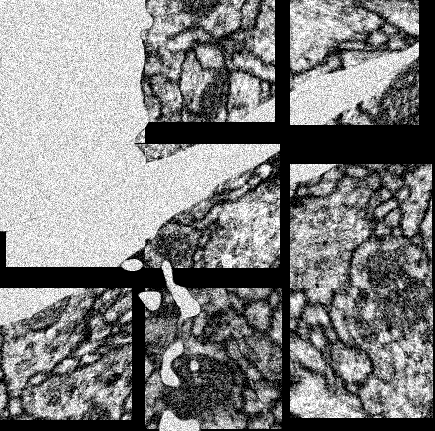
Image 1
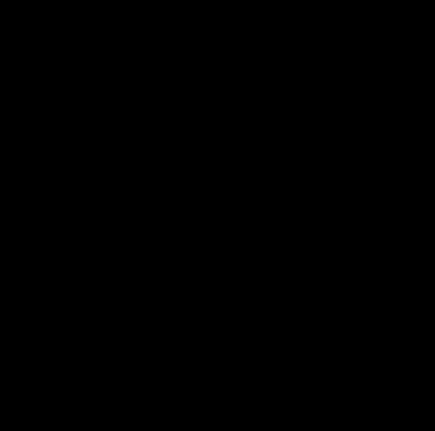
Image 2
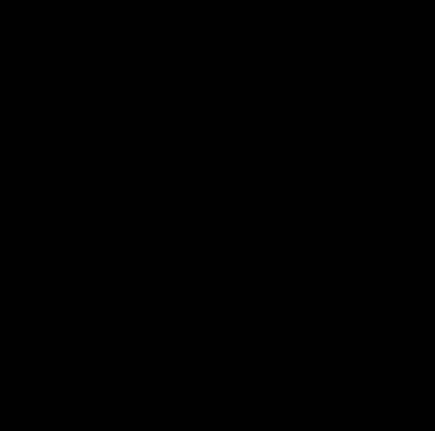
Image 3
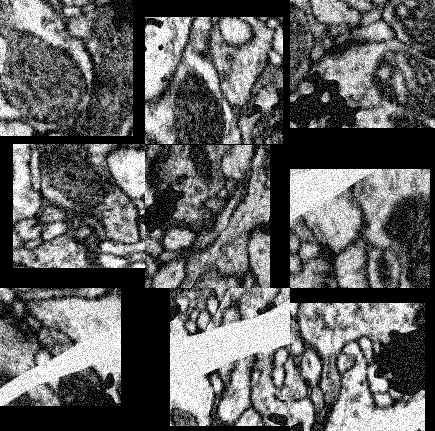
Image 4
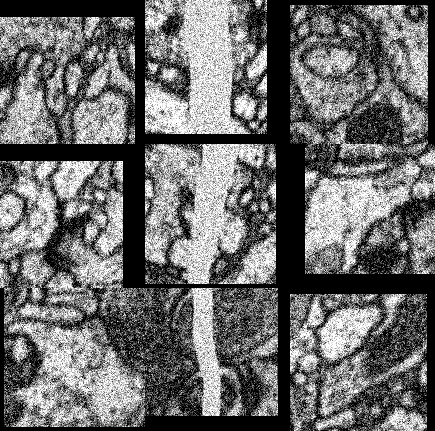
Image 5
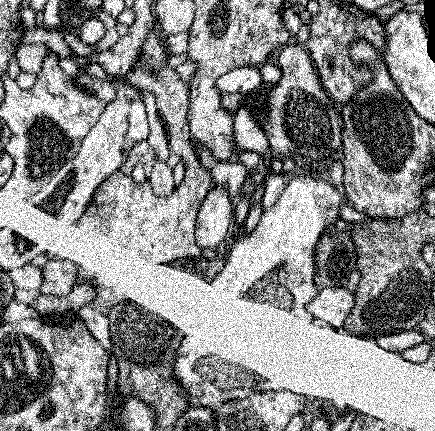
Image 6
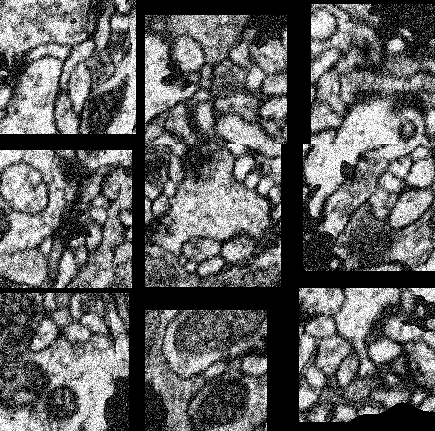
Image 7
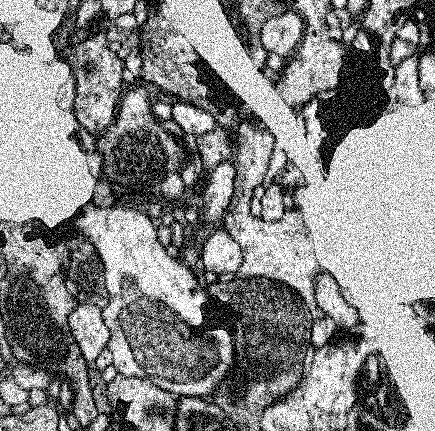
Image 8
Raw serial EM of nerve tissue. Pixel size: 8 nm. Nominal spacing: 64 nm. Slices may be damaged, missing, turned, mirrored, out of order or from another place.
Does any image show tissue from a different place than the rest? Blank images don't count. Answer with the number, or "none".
1

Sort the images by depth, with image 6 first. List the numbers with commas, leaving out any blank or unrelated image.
6, 8, 4, 5, 7

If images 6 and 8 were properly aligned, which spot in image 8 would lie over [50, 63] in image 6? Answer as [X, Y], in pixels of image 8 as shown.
[406, 77]

